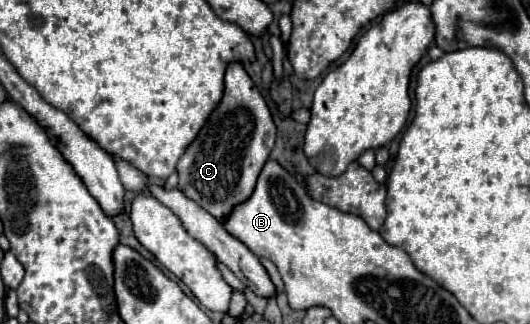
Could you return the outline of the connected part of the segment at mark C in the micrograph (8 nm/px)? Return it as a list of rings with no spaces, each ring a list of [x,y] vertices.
[[[230,63],[224,75],[224,95],[196,139],[178,161],[178,189],[222,221],[236,203],[252,195],[260,169],[276,141],[276,125],[270,109],[240,63]]]

